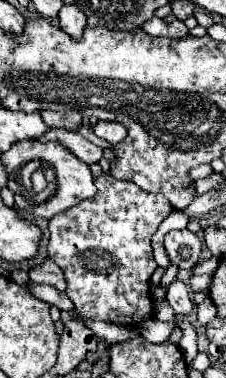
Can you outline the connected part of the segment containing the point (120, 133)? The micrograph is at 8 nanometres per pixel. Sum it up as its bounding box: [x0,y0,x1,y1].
[92,122,126,144]

